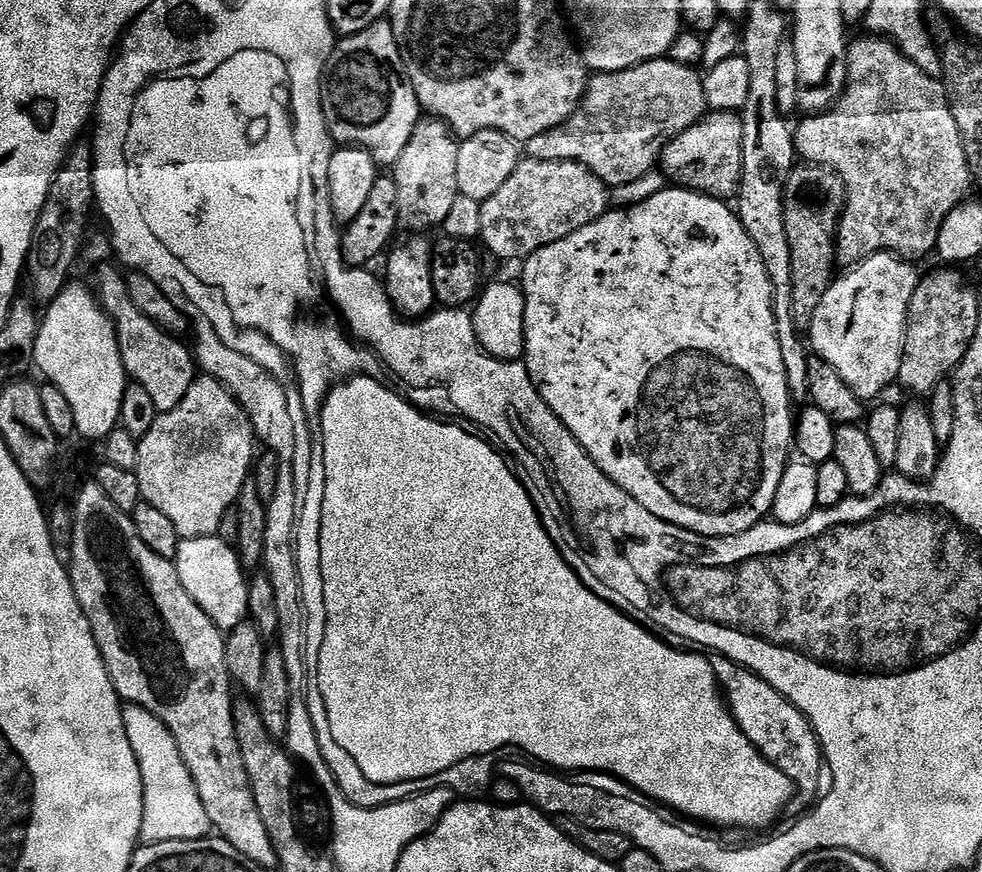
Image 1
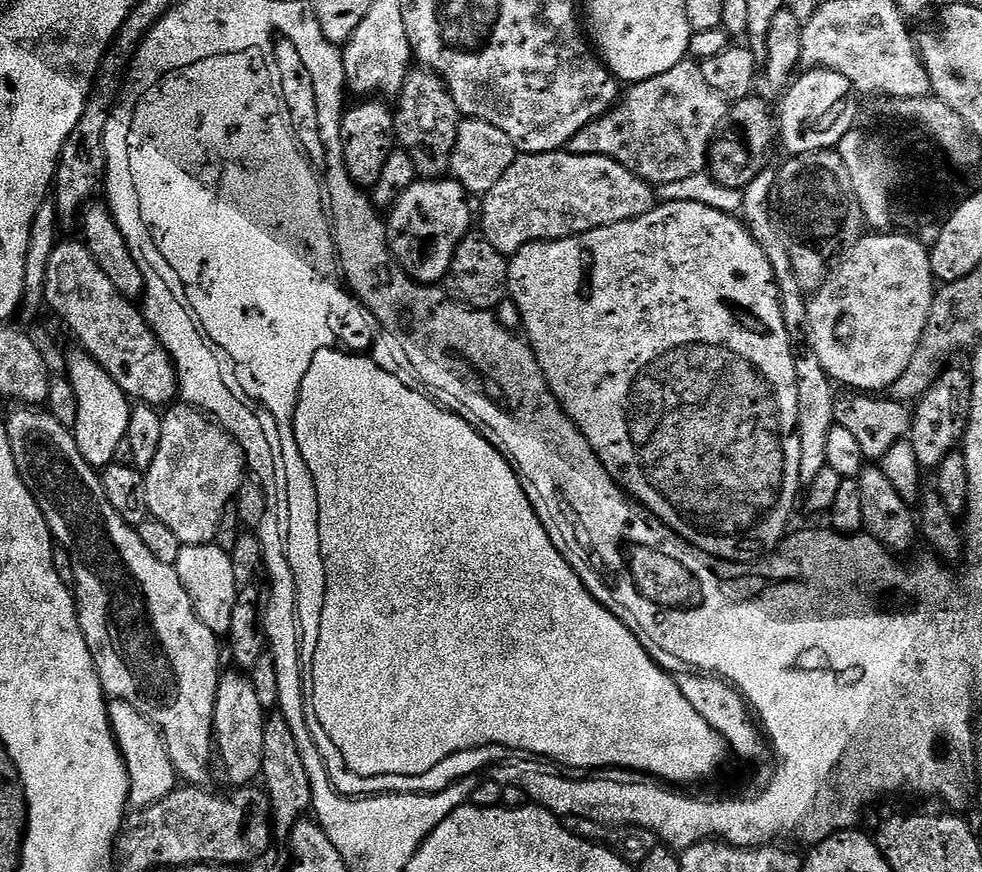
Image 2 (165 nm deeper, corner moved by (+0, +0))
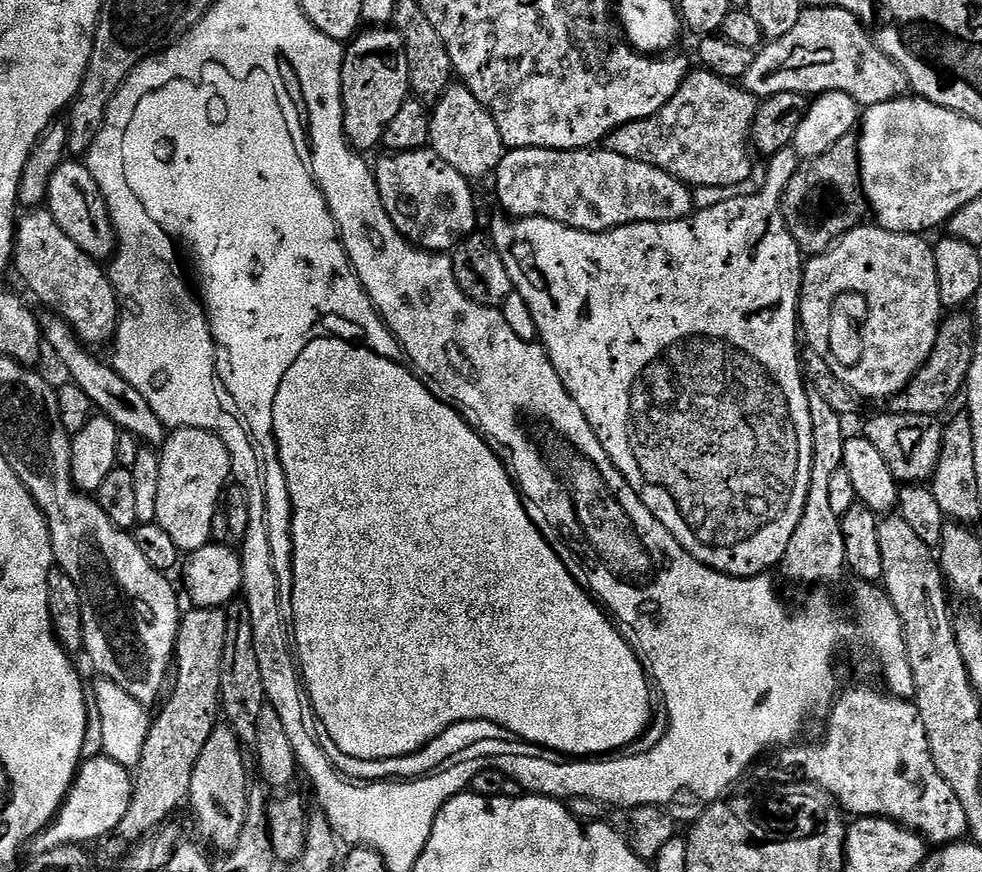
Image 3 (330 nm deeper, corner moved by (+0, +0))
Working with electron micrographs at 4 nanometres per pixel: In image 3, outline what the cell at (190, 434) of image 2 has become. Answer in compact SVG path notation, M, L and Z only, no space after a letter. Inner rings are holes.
M194 428L169 431L159 452L160 477L154 494L156 523L170 534L181 553L198 551L212 540L214 510L232 475L230 454L222 438Z

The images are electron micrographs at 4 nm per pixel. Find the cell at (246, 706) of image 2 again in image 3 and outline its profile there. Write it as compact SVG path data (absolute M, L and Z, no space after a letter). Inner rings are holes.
M218 726L210 734L202 754L198 754L198 766L194 766L194 774L190 778L190 808L196 815L196 824L200 832L216 848L231 850L236 847L242 834L242 826L246 822L246 806L248 805L248 764L244 761L245 749L227 726Z

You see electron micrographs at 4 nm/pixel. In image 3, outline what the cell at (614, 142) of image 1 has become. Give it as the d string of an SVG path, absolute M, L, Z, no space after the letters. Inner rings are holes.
M707 70L699 71L689 71L688 77L684 79L682 86L678 90L678 94L674 94L674 98L670 98L670 102L666 102L666 106L662 106L662 110L658 110L650 118L642 118L638 122L630 122L629 124L623 124L621 128L615 128L606 138L606 148L607 151L614 154L622 154L622 158L630 158L634 162L646 162L646 166L654 166L696 190L699 190L699 188L732 188L728 190L736 190L739 189L736 188L739 184L746 183L752 176L752 160L748 157L748 152L750 153L752 123L756 117L756 111L761 106L761 101L754 94L747 92L739 83L723 80L721 76L716 76Z

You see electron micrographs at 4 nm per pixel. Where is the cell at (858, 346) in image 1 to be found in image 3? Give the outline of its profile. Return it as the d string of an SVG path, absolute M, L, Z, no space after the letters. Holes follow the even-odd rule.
M861 226L850 230L840 237L827 252L811 257L804 266L804 280L800 283L800 310L798 324L802 329L802 336L808 339L807 347L818 354L834 370L838 382L848 387L849 392L855 392L857 397L868 400L891 401L893 396L899 396L908 383L918 374L920 367L927 362L934 350L934 342L940 333L942 319L942 305L939 298L938 274L935 272L935 254L933 245L927 244L925 237L911 232L891 232L879 226Z

